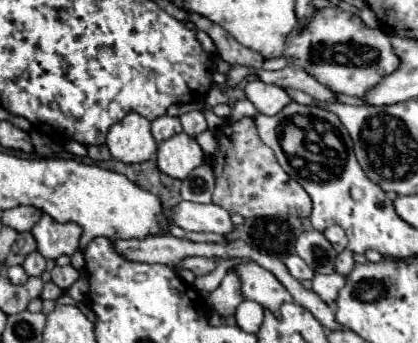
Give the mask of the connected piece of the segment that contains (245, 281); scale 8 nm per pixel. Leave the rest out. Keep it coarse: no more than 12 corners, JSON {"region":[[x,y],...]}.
{"region":[[253,261],[231,269],[243,299],[275,317],[293,299],[271,271]]}

